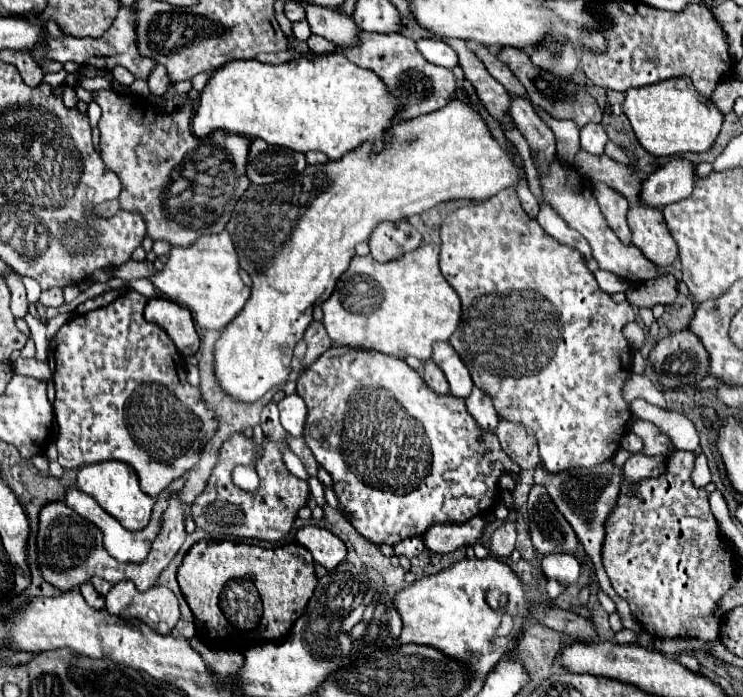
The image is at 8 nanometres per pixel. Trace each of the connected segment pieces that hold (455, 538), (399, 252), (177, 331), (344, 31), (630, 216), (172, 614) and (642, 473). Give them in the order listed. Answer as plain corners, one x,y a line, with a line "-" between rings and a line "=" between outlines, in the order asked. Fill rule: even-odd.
473,517
465,523
439,523
431,525
425,535
421,535
425,547
433,553
453,553
463,545
473,545
481,539
481,529
485,527
483,517
=
409,221
383,223
373,231
373,237
369,239
373,259
381,263
399,259
405,253
417,249
419,245
421,245
421,235
=
155,297
145,307
145,319
163,327
169,333
175,347
183,355
195,355
197,353
199,335
195,331
193,317
191,317
189,309
185,309
173,301
167,301
163,297
=
305,5
305,9
307,9
307,21
315,35
325,37
339,47
357,43
359,27
353,23
353,19
343,17
339,9
319,5
=
633,205
627,213
627,223
633,233
633,245
637,245
649,261
667,267
677,259
677,245
665,225
661,209
=
119,581
119,583
115,583
111,587
105,601
107,601
107,611
111,615
117,615
117,617
121,617
125,621
131,621
131,619
141,621
147,627
151,627
153,631
157,631
159,635
169,635
173,631
173,627
177,625
179,617
181,617
181,609
179,609
179,601
177,601
175,593
171,589
167,589
167,587
161,587
161,585
155,585
149,591
141,593
133,585
133,581
=
641,451
633,453
623,465
623,475
631,481
641,481
645,477
659,477
663,471
665,471
665,457
649,457

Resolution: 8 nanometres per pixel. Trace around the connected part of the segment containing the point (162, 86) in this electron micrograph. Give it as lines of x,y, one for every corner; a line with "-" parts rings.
161,65
153,67
153,71
149,73
149,79
147,79
147,85
149,85
151,95
163,95
169,89
169,81
165,81
165,71
161,69

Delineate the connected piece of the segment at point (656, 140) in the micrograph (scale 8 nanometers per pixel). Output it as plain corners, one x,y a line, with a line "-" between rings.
677,77
655,85
629,89
625,93
623,111
631,121
631,127
643,149
655,157
669,157
687,151
709,151
723,123
719,109
711,99
705,99
695,91
689,77

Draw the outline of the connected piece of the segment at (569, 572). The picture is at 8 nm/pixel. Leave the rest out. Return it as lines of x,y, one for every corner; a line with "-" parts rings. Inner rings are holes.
553,553
553,555
545,555
541,559
541,569
547,579
555,579
559,585
569,587
575,581
579,581
581,563
573,555

